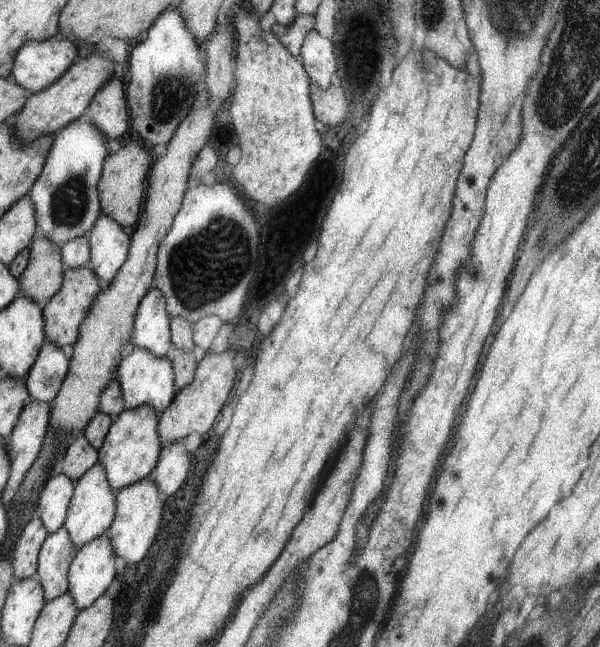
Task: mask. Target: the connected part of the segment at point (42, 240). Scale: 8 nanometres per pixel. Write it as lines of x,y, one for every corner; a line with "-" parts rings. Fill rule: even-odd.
37,234
28,247
30,262
18,278
20,294
43,306
63,286
63,255
61,248
46,235

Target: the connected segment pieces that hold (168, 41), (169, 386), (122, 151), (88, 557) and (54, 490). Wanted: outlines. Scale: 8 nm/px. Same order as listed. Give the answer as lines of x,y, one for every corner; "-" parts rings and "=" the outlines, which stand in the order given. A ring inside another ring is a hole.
178,7
164,11
147,30
146,40
134,46
128,58
127,99
134,134
152,147
170,142
175,130
188,116
198,93
204,92
204,59
199,37
187,25
=
134,347
129,356
119,364
117,381
121,384
125,409
152,405
162,414
175,400
178,389
175,385
174,365
169,357
159,357
145,348
=
128,140
124,146
122,143
110,156
107,156
106,165
103,167
103,176
99,180
99,199
102,201
101,209
104,215
111,216
119,221
124,228
137,226
140,216
140,206
144,200
144,188
148,188
148,170
150,170
152,158
150,154
136,142
=
108,532
86,543
71,564
71,595
80,609
102,596
116,576
115,547
=
57,470
44,483
37,496
36,516
41,518
50,534
59,531
66,522
72,490
75,490
75,486
72,484
71,477

